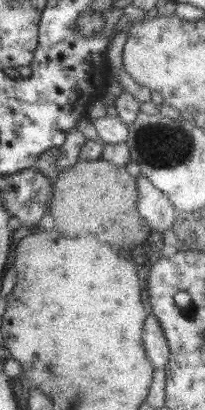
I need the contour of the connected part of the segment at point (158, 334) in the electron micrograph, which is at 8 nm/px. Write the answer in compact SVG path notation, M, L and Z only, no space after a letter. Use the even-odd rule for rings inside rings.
M148 315L142 330L144 330L142 332L142 346L144 346L148 362L152 365L153 370L163 370L170 353L166 339L154 315Z

